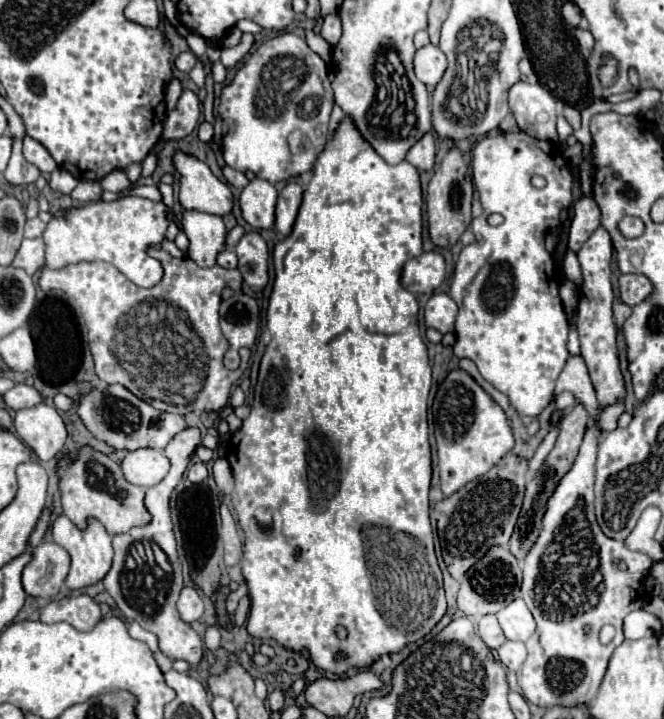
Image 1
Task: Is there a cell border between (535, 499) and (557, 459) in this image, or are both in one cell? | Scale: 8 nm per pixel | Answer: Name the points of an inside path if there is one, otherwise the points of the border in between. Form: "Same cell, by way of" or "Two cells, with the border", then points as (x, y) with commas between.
Same cell, by way of (541, 500), (550, 477)

